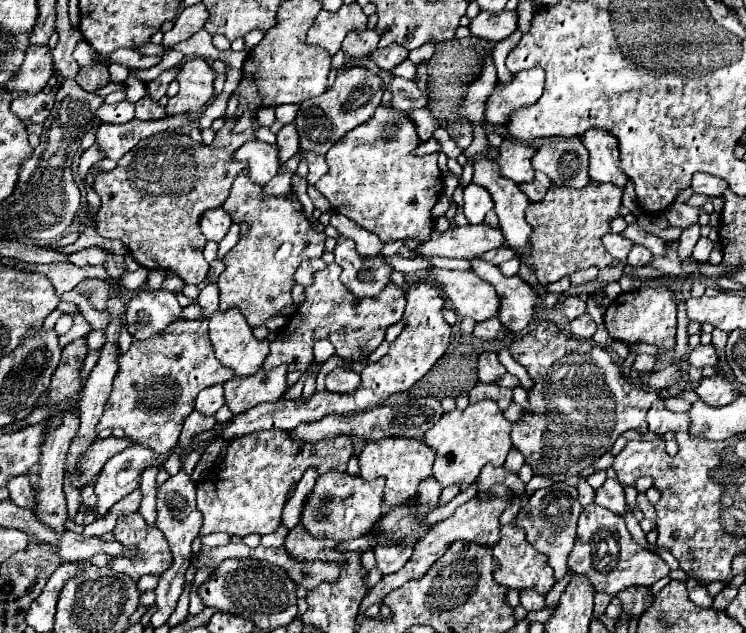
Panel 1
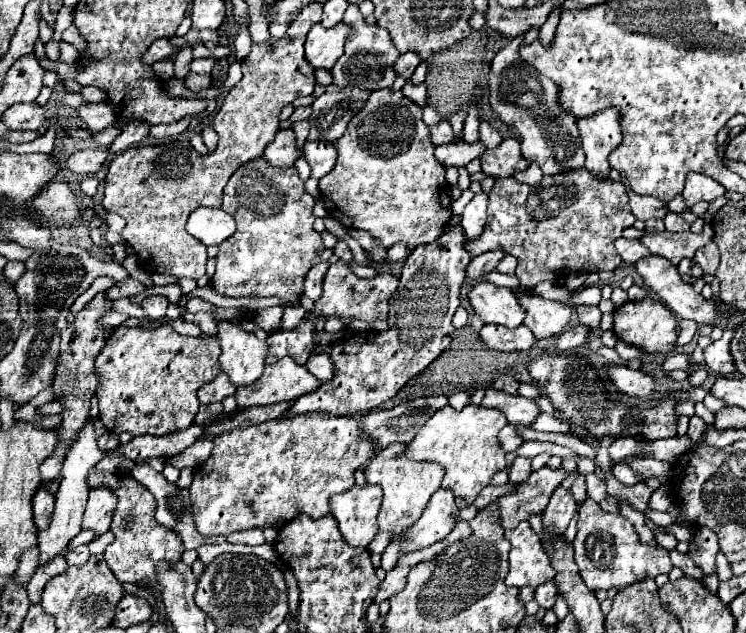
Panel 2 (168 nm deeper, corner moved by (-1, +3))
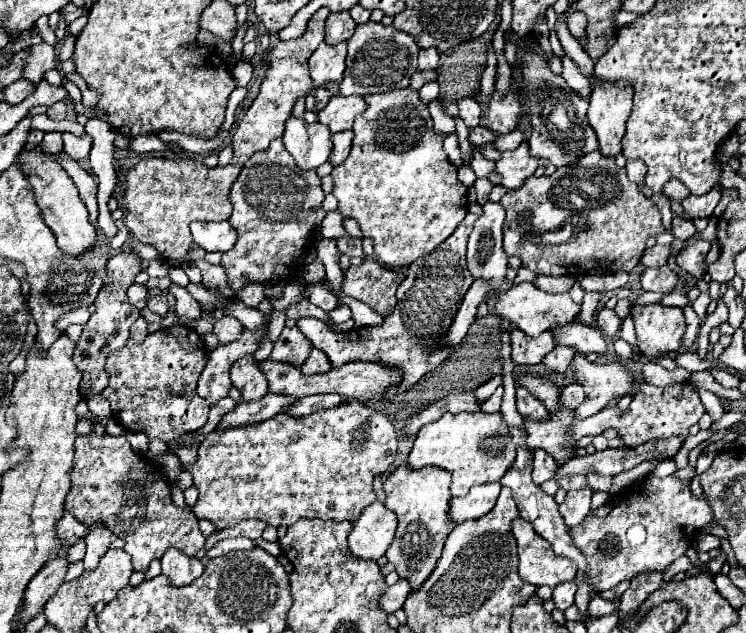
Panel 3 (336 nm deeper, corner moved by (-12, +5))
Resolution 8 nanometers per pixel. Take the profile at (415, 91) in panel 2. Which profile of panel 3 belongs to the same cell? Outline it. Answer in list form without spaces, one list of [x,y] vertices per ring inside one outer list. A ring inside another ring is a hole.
[[[432,99],[428,103],[428,109],[430,109],[430,115],[432,115],[432,121],[436,125],[436,133],[442,133],[442,135],[448,135],[454,131],[454,119],[446,113],[444,105],[440,99]]]

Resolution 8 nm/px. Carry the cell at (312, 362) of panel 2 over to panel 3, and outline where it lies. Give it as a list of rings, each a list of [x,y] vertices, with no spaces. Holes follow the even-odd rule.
[[[314,349],[310,353],[310,357],[306,359],[306,363],[300,367],[306,375],[314,375],[314,373],[328,373],[332,369],[332,363],[328,361],[326,353],[320,349]]]

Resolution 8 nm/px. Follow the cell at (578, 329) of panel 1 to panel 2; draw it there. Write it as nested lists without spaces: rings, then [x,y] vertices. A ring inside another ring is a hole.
[[[585,325],[569,327],[565,333],[559,335],[557,345],[555,345],[555,351],[567,351],[567,349],[575,349],[575,347],[579,347],[579,345],[587,339],[589,331],[591,331],[591,329],[585,327]]]

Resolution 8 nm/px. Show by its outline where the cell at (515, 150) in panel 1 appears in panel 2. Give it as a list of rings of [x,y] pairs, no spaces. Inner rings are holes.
[[[505,139],[499,147],[487,149],[481,155],[481,169],[491,177],[511,177],[527,167],[529,161],[523,159],[517,139]]]

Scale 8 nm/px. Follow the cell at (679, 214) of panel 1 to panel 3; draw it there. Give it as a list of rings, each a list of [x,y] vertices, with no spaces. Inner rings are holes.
[[[674,217],[674,221],[672,221],[672,233],[674,233],[678,239],[686,241],[688,237],[692,237],[692,235],[696,233],[696,227],[694,227],[694,223],[692,223],[690,219]]]

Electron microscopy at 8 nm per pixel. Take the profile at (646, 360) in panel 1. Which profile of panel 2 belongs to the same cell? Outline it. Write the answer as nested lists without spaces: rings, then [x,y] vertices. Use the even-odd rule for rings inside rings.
[[[673,353],[673,355],[669,355],[669,359],[663,363],[663,371],[673,371],[673,369],[683,369],[683,371],[691,373],[693,369],[697,369],[697,365],[695,365],[687,355]]]

